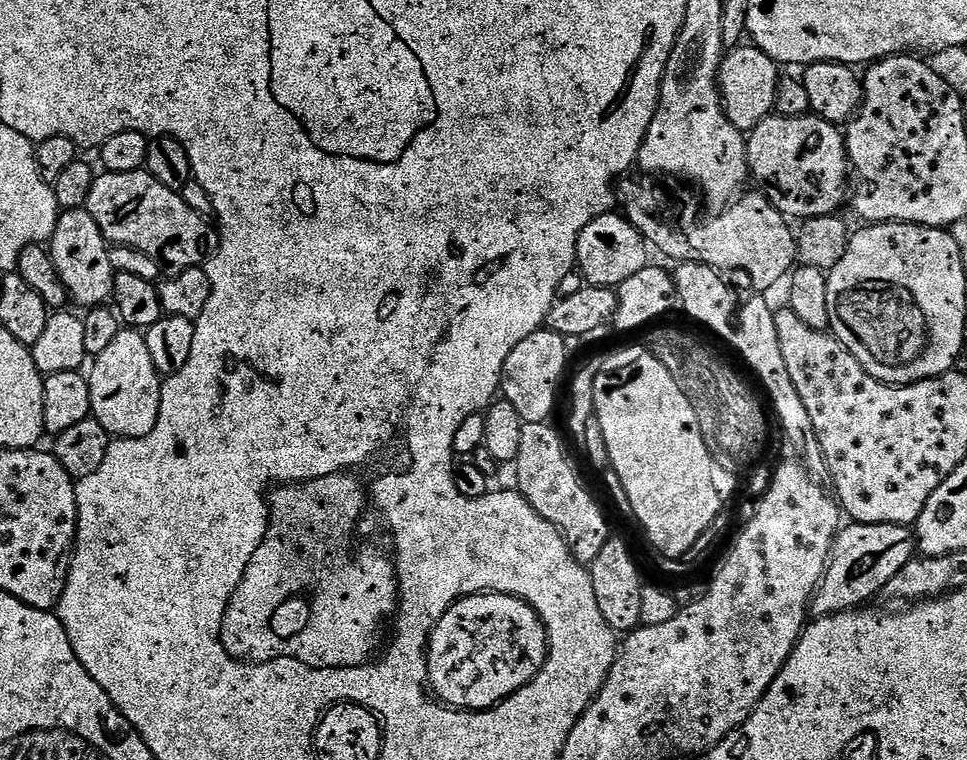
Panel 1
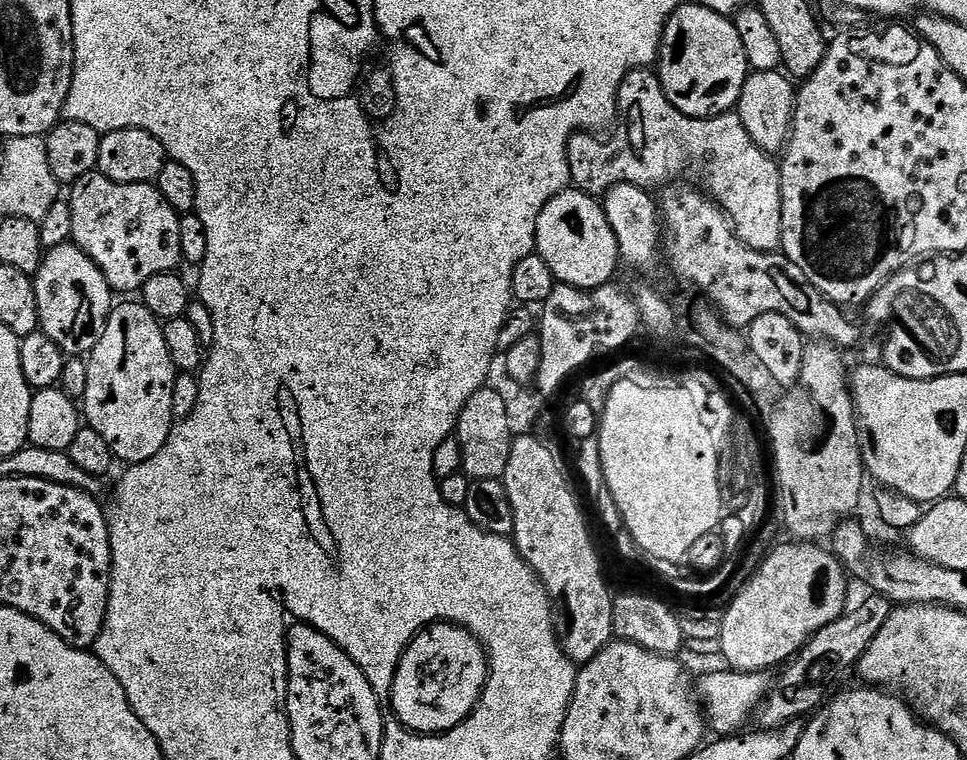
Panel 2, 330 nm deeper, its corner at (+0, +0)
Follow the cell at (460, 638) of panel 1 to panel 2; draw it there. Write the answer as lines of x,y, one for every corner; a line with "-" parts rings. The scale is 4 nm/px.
437,622
429,624
409,642
408,649
402,654
396,677
392,683
392,698
395,719
399,720
409,732
417,734
439,734
458,728
468,719
468,715
476,708
480,696
484,693
490,679
490,661
483,646
457,624

